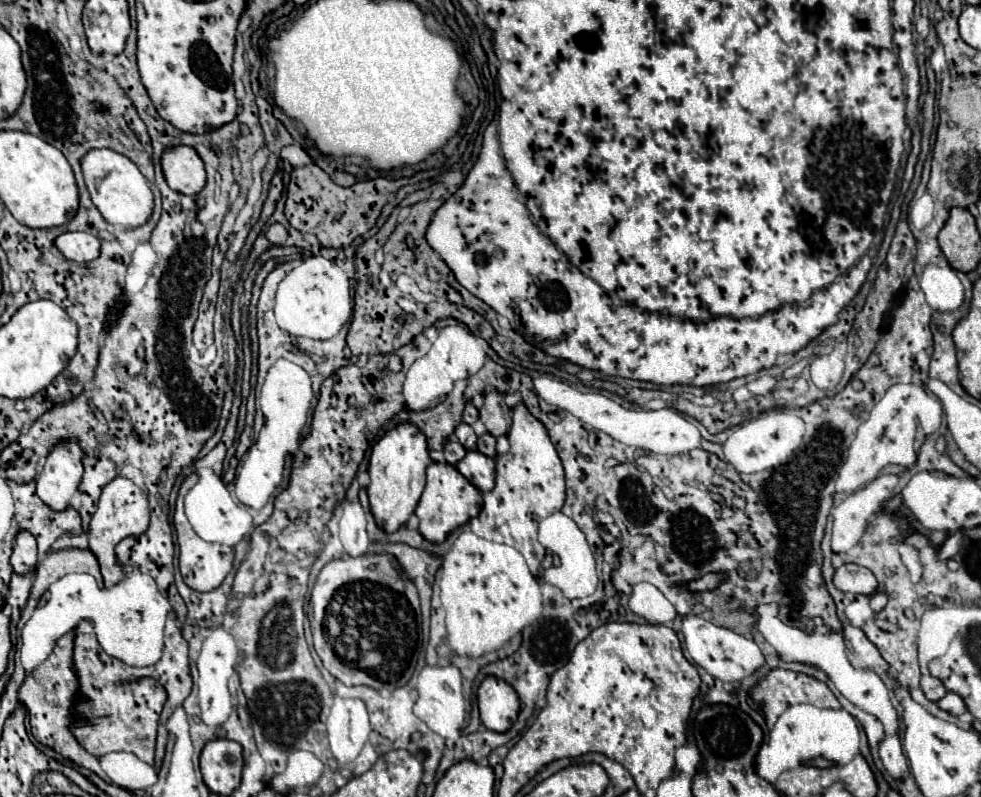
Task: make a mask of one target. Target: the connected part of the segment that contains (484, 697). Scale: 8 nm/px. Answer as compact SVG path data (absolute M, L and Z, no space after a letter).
M487 676L479 690L477 702L481 712L481 722L495 732L507 732L513 724L513 714L519 714L519 696L511 684L505 680L495 680L495 676Z

